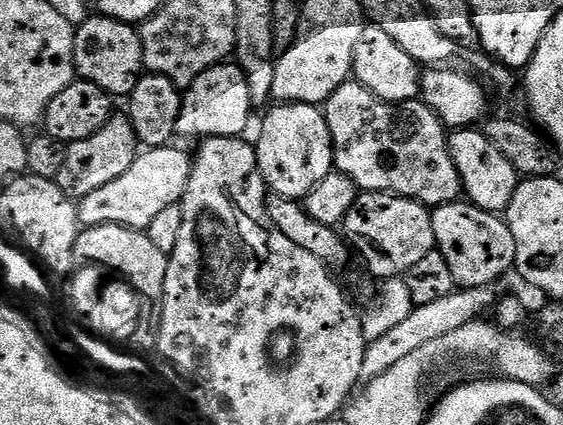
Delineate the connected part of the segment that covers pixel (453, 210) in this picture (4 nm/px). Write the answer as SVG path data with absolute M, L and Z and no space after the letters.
M465 200L448 202L432 211L433 227L435 228L436 249L440 250L443 260L451 267L451 276L455 276L458 287L470 290L480 286L493 286L508 270L515 266L515 236L511 236L511 228L505 223L504 217L492 214L470 204Z

